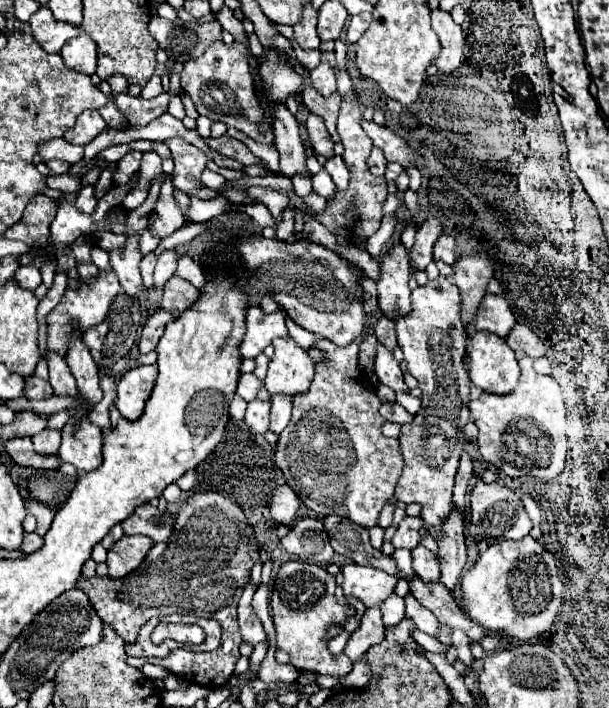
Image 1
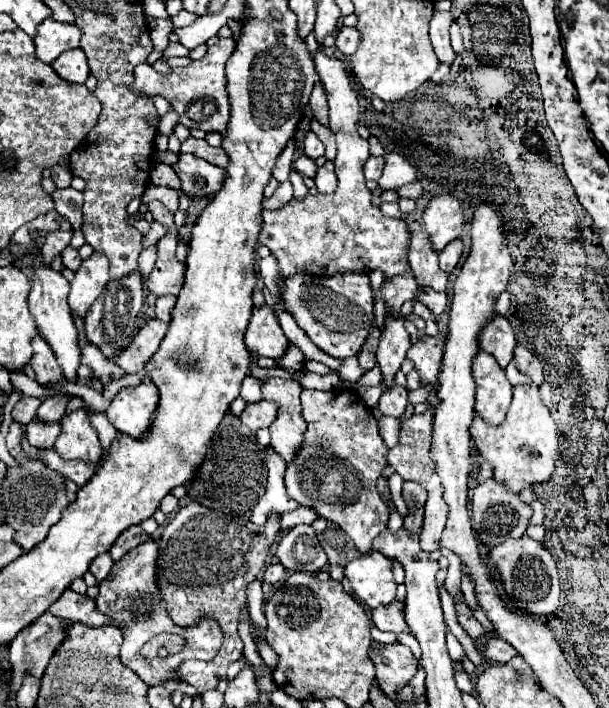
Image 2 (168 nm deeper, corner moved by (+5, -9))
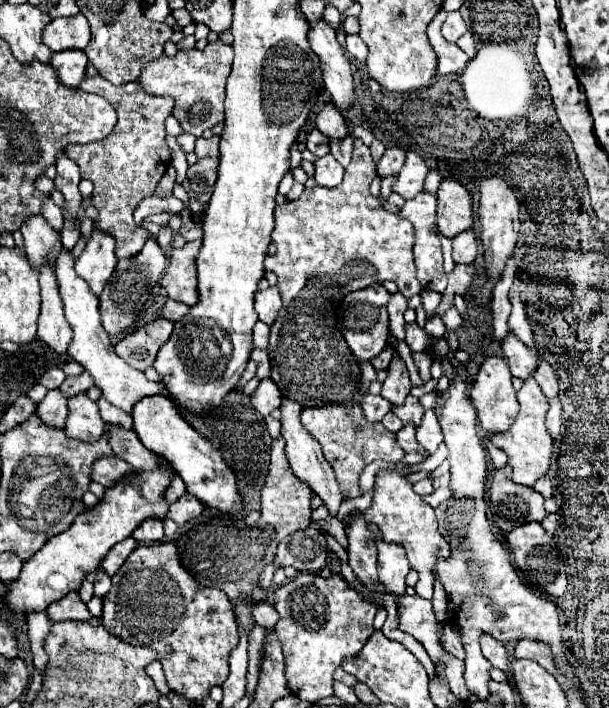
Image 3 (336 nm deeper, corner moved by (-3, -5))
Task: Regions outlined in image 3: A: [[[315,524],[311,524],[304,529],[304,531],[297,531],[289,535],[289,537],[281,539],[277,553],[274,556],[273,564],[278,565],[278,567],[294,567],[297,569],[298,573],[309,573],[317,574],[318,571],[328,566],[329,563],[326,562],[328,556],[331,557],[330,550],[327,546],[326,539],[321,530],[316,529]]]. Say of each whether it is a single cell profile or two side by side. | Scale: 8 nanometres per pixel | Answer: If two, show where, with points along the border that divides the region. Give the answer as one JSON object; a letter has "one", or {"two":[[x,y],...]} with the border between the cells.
{"A":"one"}

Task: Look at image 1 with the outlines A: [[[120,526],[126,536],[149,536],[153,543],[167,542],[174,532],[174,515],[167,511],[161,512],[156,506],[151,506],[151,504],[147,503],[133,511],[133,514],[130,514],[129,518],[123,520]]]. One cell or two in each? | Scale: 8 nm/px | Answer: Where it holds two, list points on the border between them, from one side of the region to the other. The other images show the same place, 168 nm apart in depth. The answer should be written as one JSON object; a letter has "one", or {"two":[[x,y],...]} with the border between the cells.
{"A":"one"}

